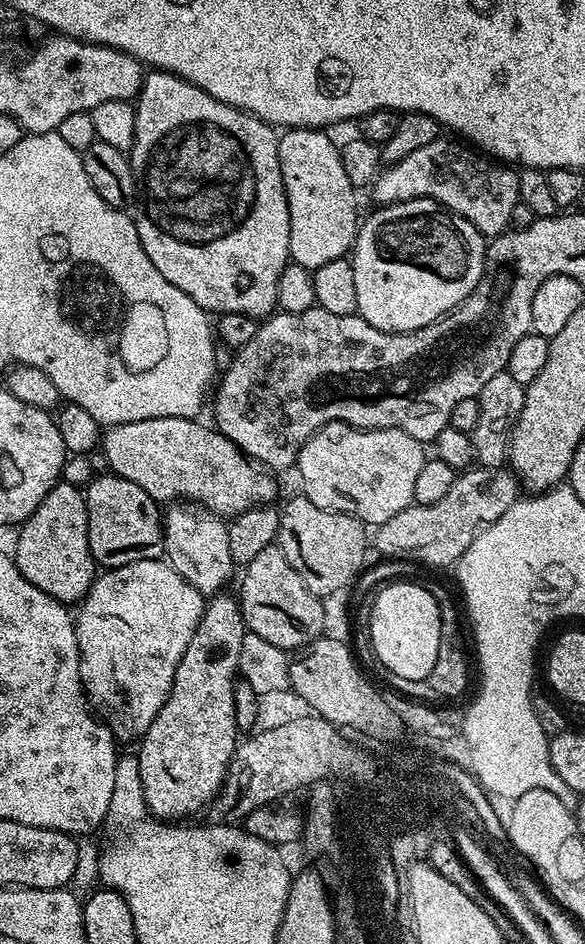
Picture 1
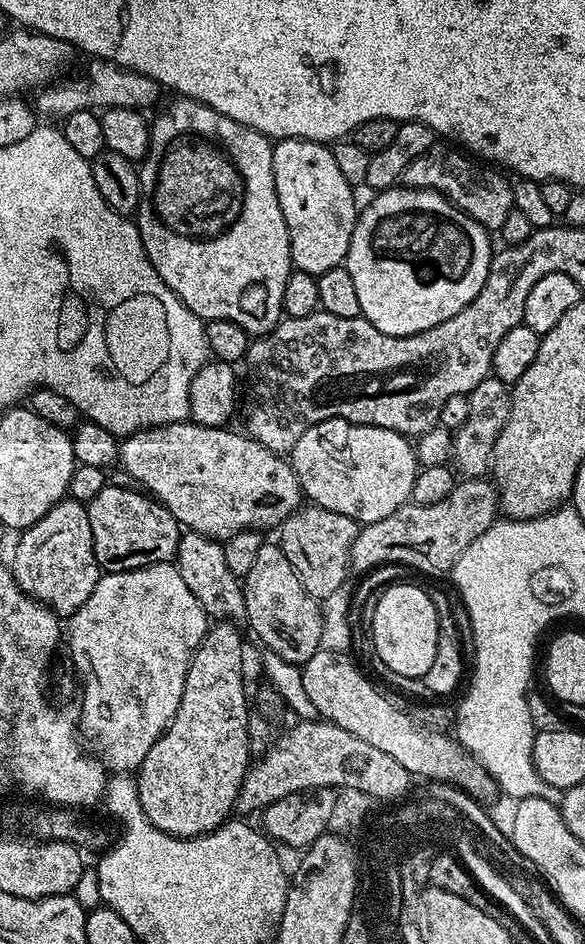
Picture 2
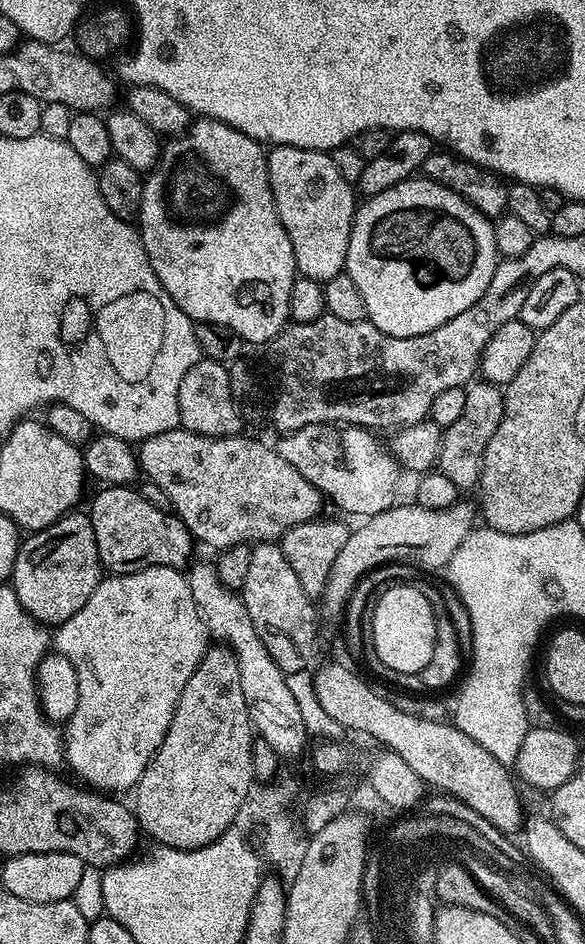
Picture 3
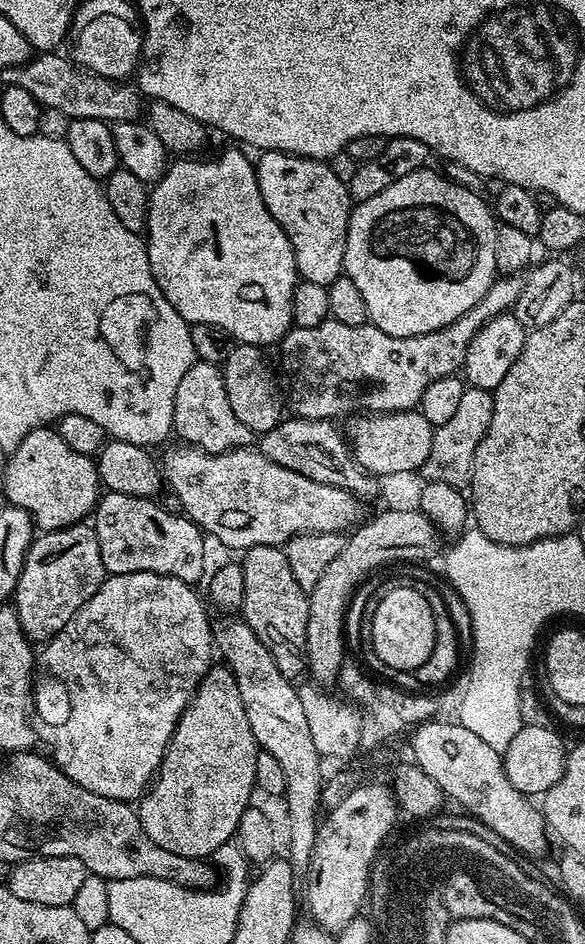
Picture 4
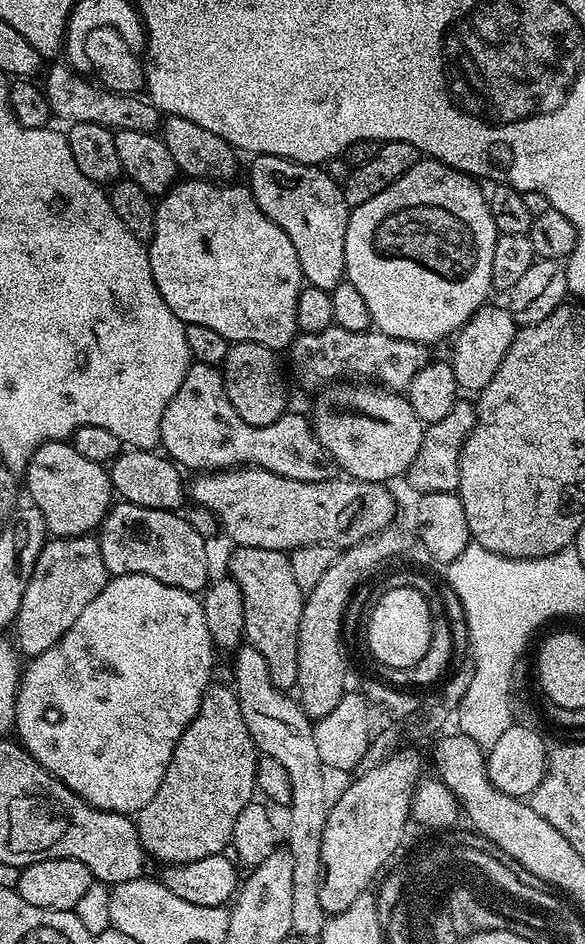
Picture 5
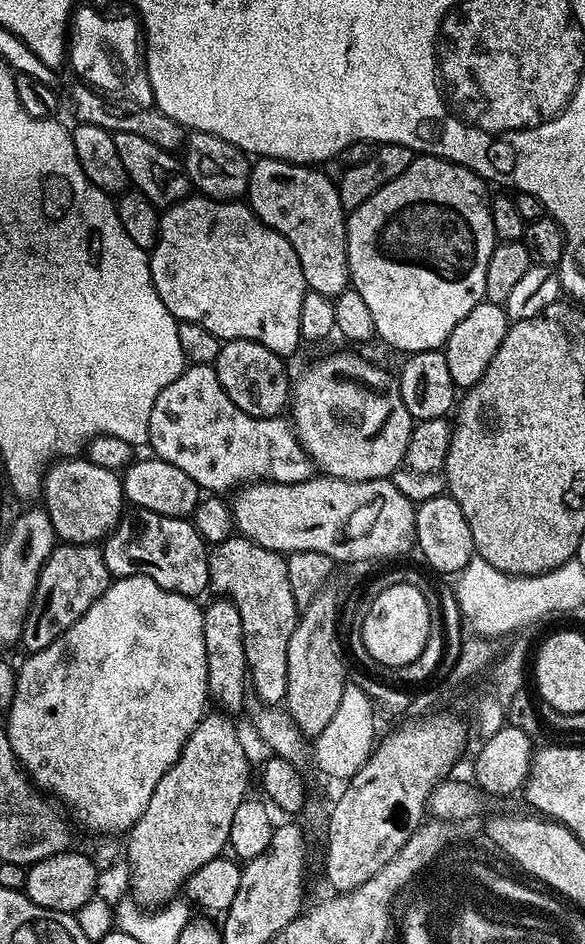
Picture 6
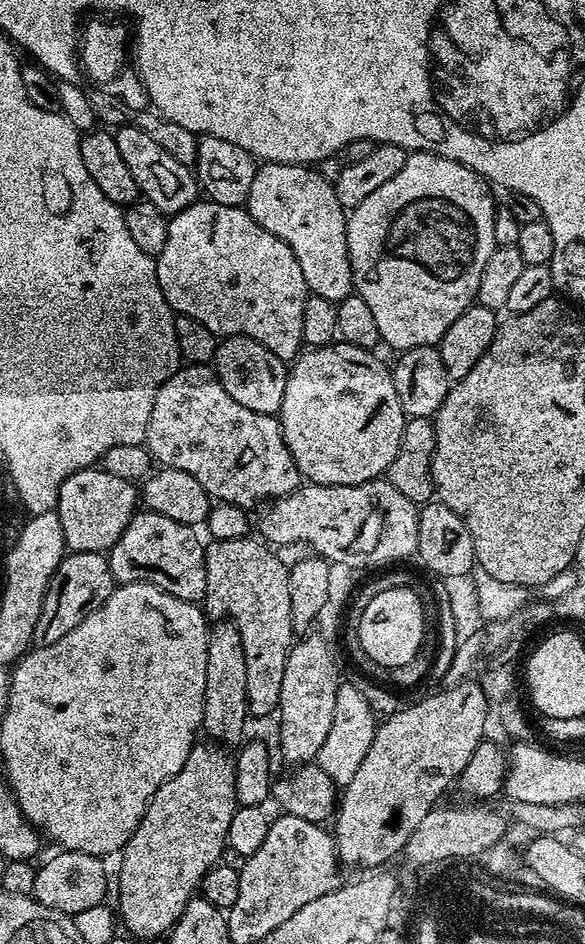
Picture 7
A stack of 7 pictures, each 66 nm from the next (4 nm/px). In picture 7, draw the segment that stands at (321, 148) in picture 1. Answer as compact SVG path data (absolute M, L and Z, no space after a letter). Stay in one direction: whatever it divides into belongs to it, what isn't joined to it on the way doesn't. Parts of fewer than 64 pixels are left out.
M261 163L250 185L246 205L250 218L282 238L302 266L309 293L327 300L342 301L353 295L352 267L348 257L346 210L338 202L334 184L319 176L315 167L303 164Z

